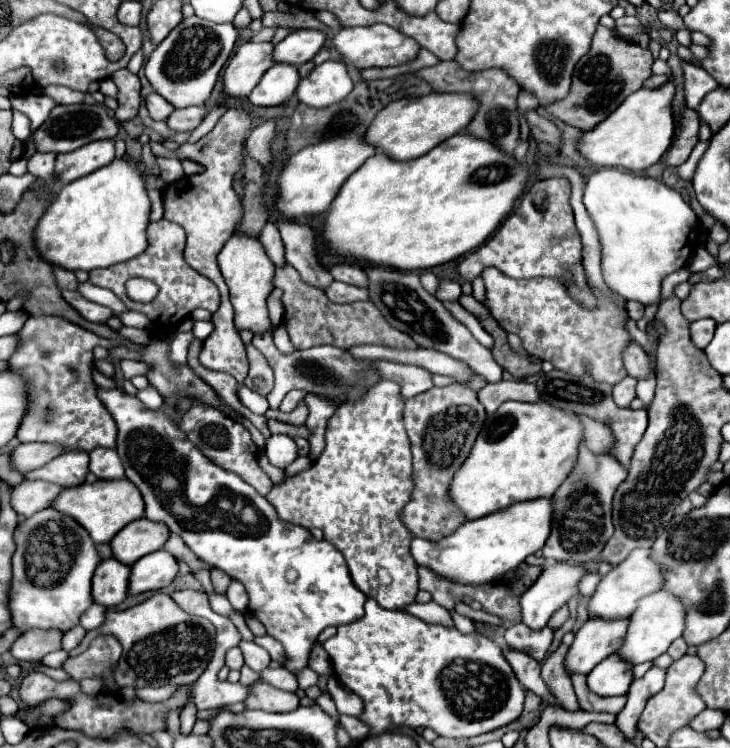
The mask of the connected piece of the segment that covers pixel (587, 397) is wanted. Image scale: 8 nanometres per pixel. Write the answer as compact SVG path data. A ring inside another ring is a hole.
M552 370L548 374L540 374L538 376L536 388L538 388L538 394L540 394L540 398L544 402L554 404L554 406L564 408L564 410L570 410L570 412L576 412L576 414L586 414L592 420L598 420L598 422L606 424L612 430L612 434L614 434L614 446L610 450L606 450L604 454L614 456L624 468L628 468L632 452L634 452L634 446L640 442L640 438L644 436L646 426L648 426L646 410L618 408L614 404L614 400L612 400L612 386L610 384L602 384L602 382L594 382L588 374L578 378L578 376L570 376L566 372L560 372L560 370Z

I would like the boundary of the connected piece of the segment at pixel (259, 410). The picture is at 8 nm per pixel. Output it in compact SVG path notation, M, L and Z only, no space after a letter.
M240 386L238 396L240 396L240 402L242 402L244 406L248 406L250 412L254 412L254 414L264 414L264 412L268 410L266 398L264 398L264 396L258 396L256 392L252 392L252 390L246 388L246 386Z

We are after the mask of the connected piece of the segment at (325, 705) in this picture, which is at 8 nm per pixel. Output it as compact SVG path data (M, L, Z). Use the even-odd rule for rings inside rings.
M322 692L322 696L320 696L320 698L316 698L316 704L318 704L324 712L330 712L330 716L338 718L338 710L336 710L334 700L332 700L332 696L330 696L328 692Z

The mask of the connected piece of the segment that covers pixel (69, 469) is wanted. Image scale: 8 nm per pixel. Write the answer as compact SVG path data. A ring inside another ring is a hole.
M68 450L46 466L26 474L26 480L46 480L60 486L78 486L88 474L88 454L84 450Z

